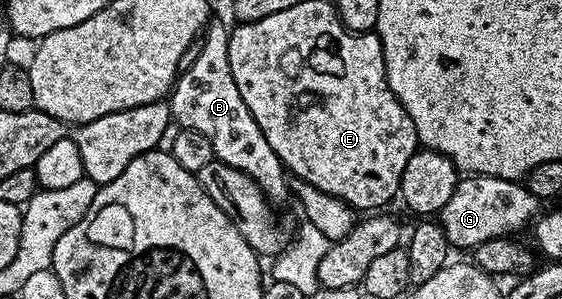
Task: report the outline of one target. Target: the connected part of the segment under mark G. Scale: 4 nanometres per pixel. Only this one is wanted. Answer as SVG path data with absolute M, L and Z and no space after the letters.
M466 174L459 179L452 198L444 202L440 225L451 249L473 250L490 239L513 237L521 228L529 229L539 215L540 201L530 193L525 183L495 176Z

